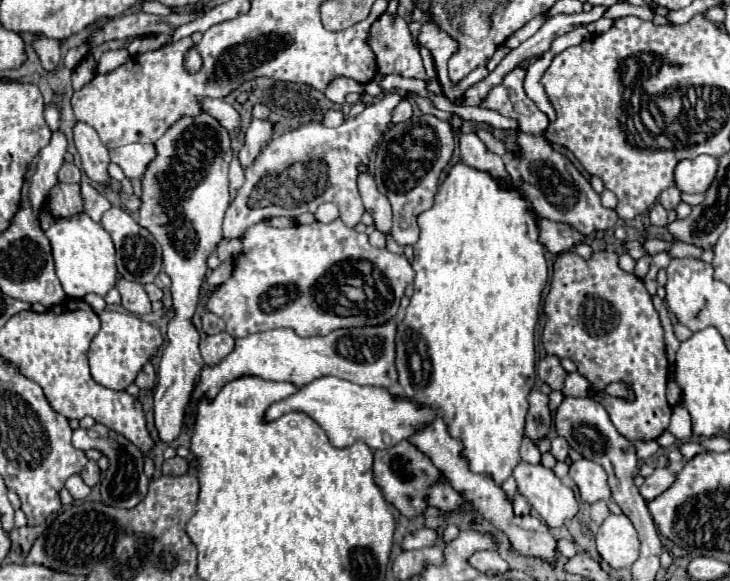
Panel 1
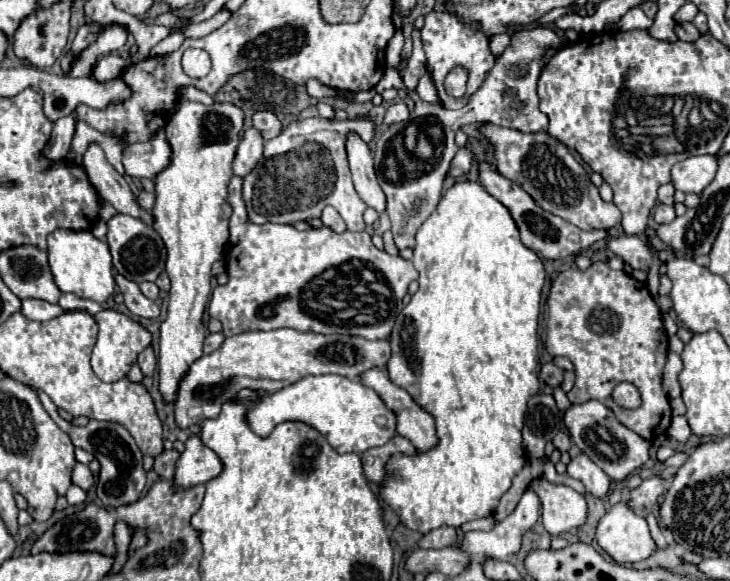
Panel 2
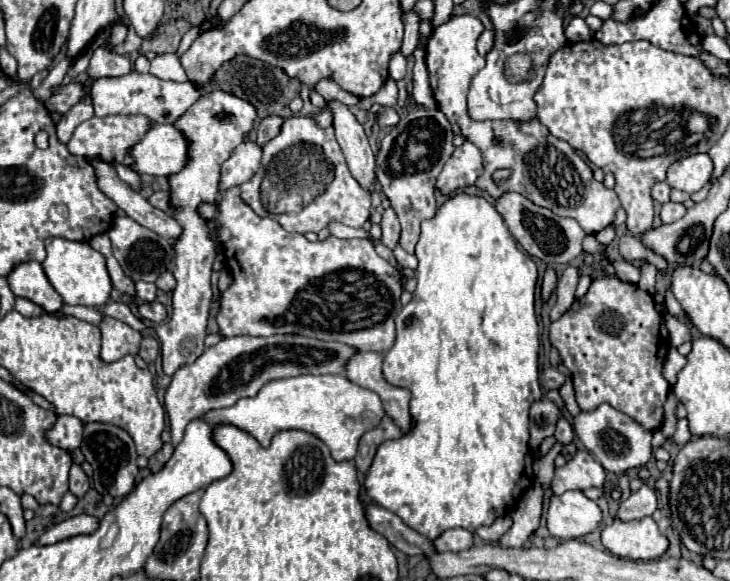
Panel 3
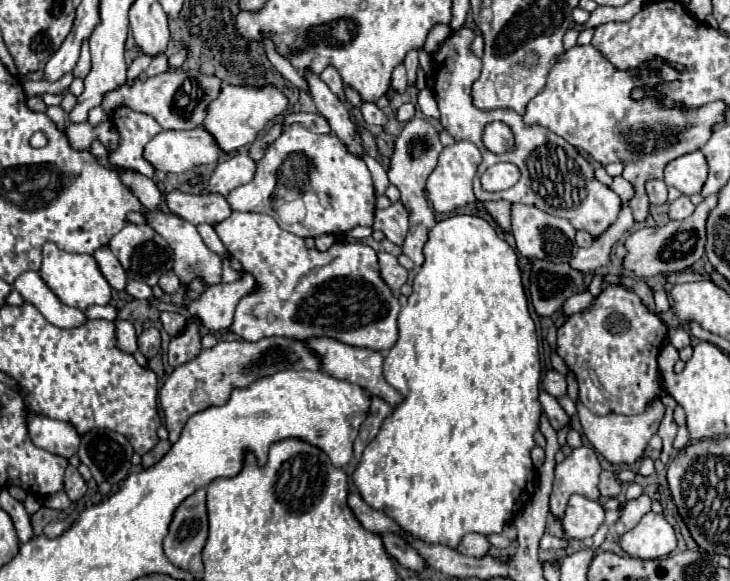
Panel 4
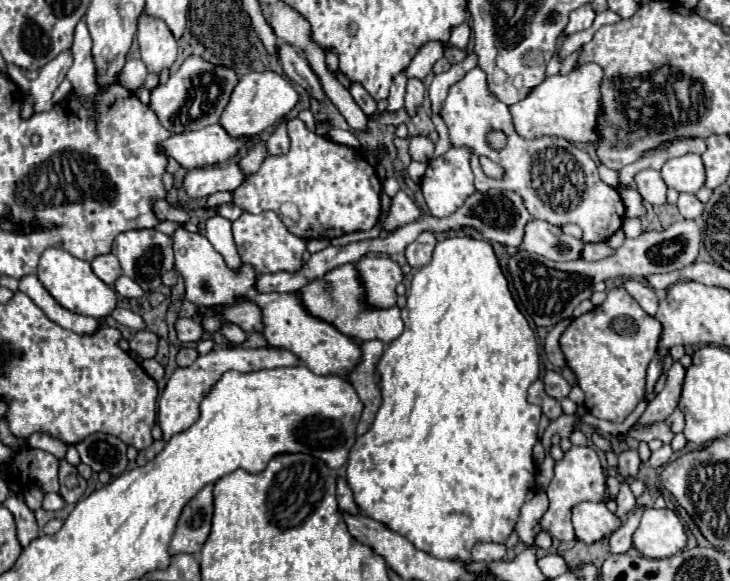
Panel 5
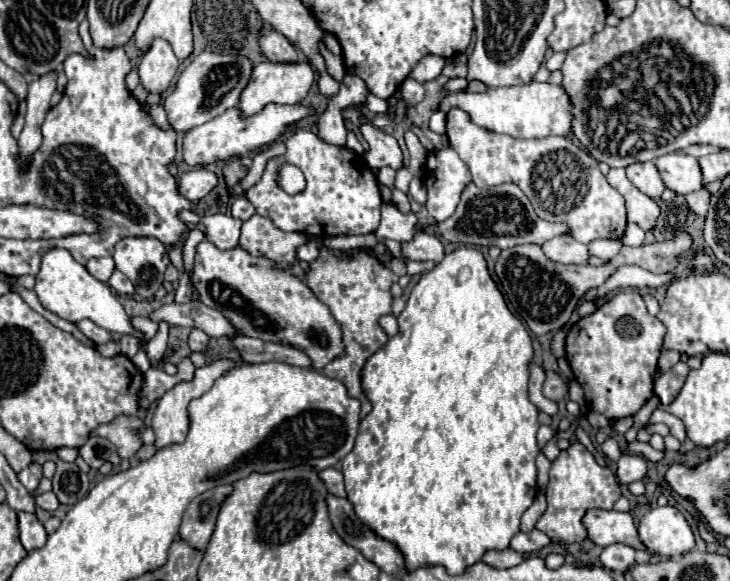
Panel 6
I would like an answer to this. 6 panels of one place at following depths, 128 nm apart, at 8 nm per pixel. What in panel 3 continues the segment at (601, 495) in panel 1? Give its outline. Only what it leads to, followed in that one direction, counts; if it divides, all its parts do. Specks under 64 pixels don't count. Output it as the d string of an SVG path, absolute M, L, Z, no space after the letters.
M578 450L572 460L562 468L556 468L550 490L552 494L564 494L566 490L588 490L594 486L604 486L604 468L592 458L590 452Z

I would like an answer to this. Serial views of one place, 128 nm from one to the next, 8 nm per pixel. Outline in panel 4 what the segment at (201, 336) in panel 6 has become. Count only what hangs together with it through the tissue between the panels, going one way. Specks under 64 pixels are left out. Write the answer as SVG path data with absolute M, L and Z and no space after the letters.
M160 312L160 320L162 320L164 330L170 336L178 336L180 332L184 332L184 328L188 324L188 320L182 314L176 314L176 312Z

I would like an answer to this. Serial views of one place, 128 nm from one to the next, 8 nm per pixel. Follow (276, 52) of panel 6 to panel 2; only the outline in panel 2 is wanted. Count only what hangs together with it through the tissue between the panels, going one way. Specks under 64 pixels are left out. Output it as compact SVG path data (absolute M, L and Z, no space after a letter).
M356 134L346 136L346 152L348 152L348 164L354 180L354 188L358 196L372 206L378 212L386 210L386 196L376 180L376 170L374 170L374 160L368 144L360 140Z

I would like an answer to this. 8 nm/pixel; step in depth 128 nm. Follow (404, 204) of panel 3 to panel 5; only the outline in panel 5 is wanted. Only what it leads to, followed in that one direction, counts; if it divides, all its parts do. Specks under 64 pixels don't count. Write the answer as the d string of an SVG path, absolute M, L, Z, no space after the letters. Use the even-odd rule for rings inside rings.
M426 136L410 138L410 156L416 162L426 162L426 156L434 154L434 144ZM422 232L412 244L406 248L406 260L412 268L422 268L432 260L432 250L436 246L436 236L430 232Z

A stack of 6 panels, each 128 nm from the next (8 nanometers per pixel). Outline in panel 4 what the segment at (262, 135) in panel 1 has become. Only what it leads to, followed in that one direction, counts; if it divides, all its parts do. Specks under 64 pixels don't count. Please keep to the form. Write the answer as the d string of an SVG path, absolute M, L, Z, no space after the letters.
M234 154L228 160L222 160L216 164L214 172L210 174L206 182L208 192L216 192L222 196L228 196L234 188L248 184L254 178L256 162L246 154Z

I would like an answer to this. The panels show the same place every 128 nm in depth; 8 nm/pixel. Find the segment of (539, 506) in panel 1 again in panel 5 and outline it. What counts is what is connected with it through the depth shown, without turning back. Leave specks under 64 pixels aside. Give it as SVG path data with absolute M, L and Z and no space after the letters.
M604 502L578 504L574 508L572 522L574 522L576 538L586 544L600 542L604 536L610 536L612 532L616 532L616 528L620 528L622 524L622 520L616 514L612 514Z

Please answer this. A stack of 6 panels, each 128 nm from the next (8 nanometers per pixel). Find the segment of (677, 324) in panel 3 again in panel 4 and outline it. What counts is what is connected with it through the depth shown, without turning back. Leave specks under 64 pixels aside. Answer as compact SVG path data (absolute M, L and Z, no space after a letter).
M684 328L670 330L670 332L668 332L668 336L670 336L670 344L672 344L676 350L682 350L684 346L688 346L688 344L690 344L690 336L688 336L688 332L686 332Z

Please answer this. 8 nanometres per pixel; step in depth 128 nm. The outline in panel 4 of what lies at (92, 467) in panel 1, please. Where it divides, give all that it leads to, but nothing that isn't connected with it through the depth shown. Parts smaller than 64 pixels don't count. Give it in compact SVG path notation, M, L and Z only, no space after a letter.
M74 466L66 468L66 474L64 474L64 492L68 494L68 498L72 502L78 502L86 494L86 482L84 482L84 478L80 476L80 472Z

